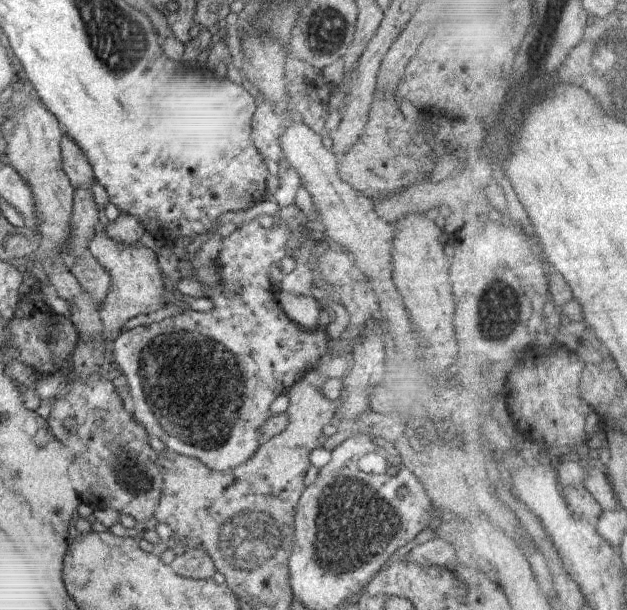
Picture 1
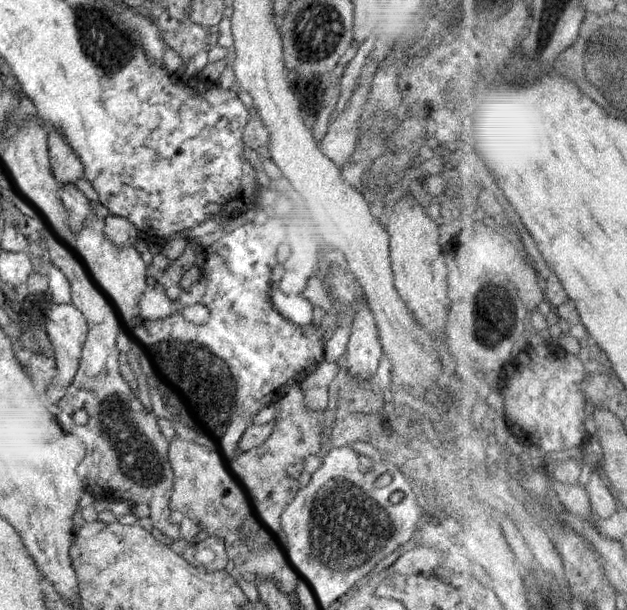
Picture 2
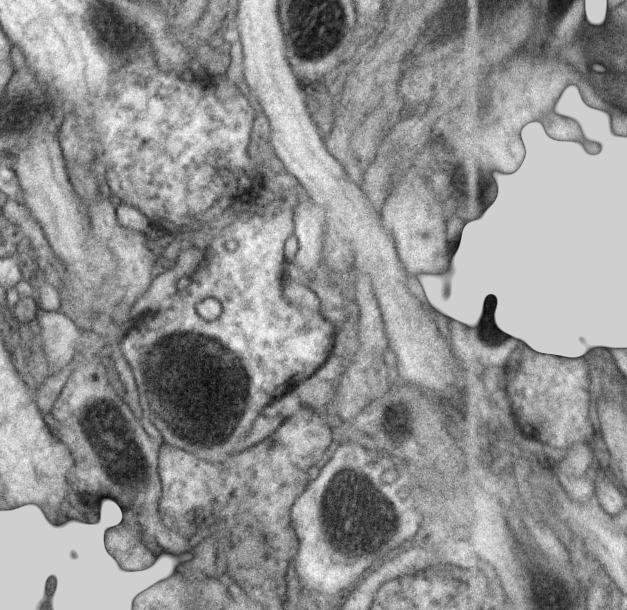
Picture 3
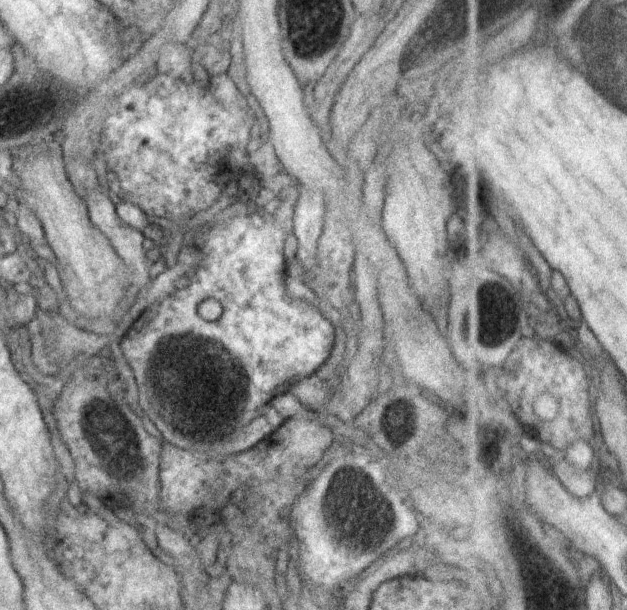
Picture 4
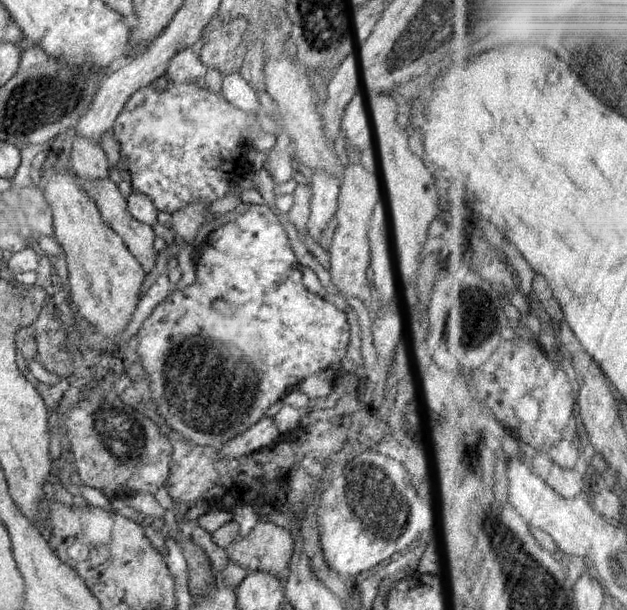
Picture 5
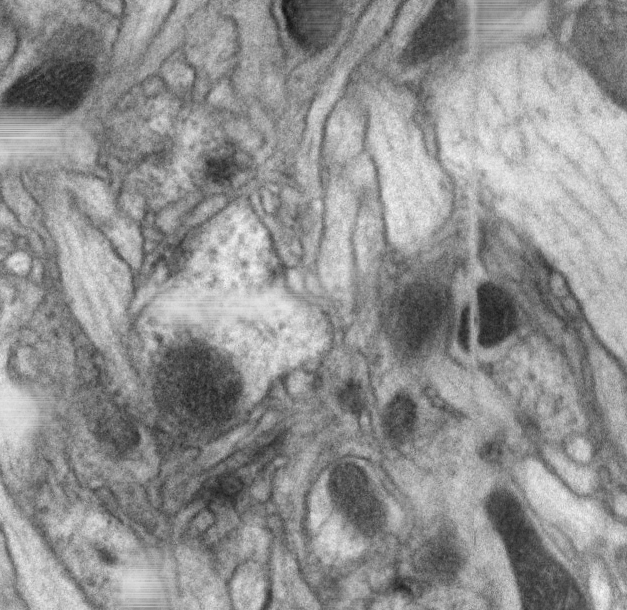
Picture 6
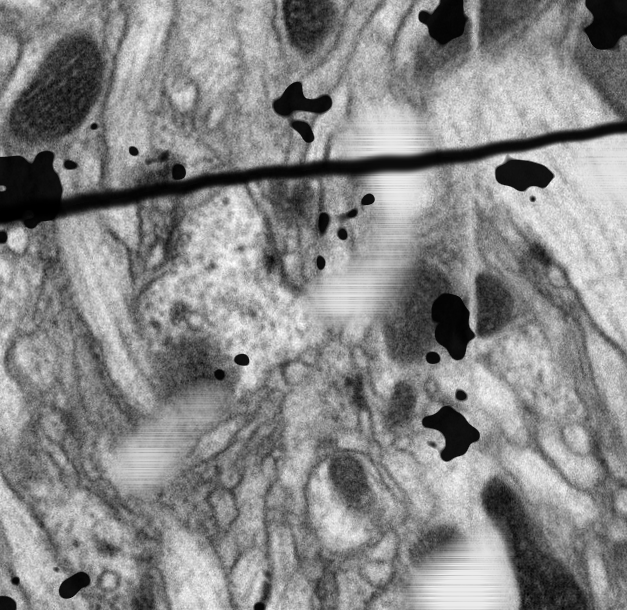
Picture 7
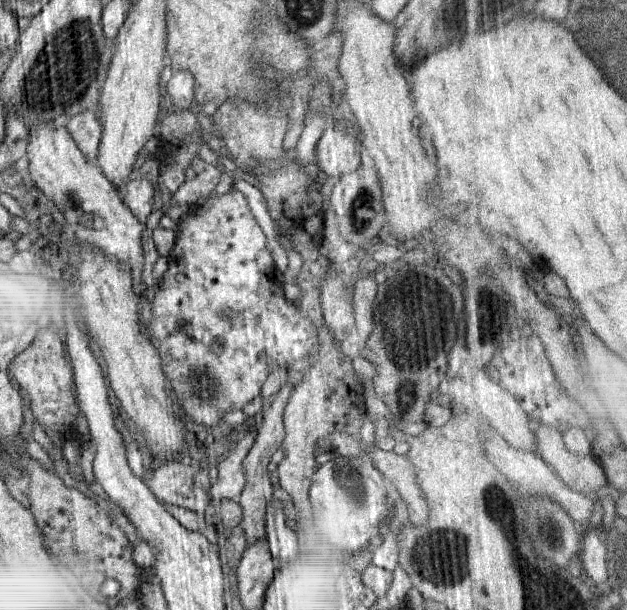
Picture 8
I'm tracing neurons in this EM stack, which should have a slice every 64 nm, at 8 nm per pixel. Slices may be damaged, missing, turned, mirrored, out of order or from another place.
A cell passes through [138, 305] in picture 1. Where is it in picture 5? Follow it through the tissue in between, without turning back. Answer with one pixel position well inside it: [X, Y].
[139, 237]

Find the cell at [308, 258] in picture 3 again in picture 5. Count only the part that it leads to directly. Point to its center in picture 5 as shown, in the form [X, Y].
[324, 203]

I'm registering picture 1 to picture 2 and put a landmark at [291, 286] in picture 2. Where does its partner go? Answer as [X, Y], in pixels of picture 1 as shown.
[299, 281]

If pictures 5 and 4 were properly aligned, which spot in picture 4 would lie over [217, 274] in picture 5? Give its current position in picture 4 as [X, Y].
[204, 276]

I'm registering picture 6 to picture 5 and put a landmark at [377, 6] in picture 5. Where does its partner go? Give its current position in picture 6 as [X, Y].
[391, 4]

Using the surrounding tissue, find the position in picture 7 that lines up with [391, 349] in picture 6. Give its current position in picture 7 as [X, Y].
[390, 343]

